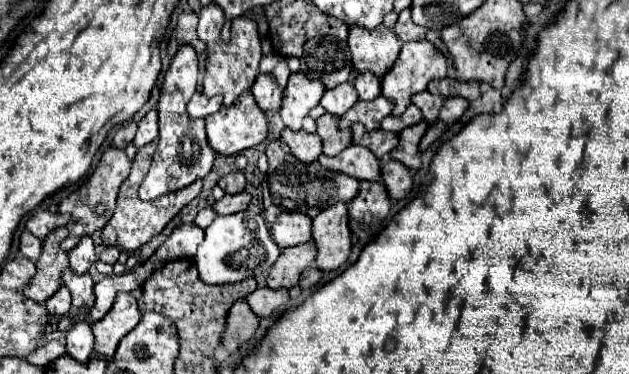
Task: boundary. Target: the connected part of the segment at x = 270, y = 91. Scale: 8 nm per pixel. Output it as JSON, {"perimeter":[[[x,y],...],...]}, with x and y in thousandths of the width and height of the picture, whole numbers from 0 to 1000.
{"perimeter":[[[412,198],[402,235],[399,235],[409,283],[428,305],[428,299],[440,299],[447,283],[447,262],[450,262],[450,235],[440,230],[437,209],[431,198]]]}

